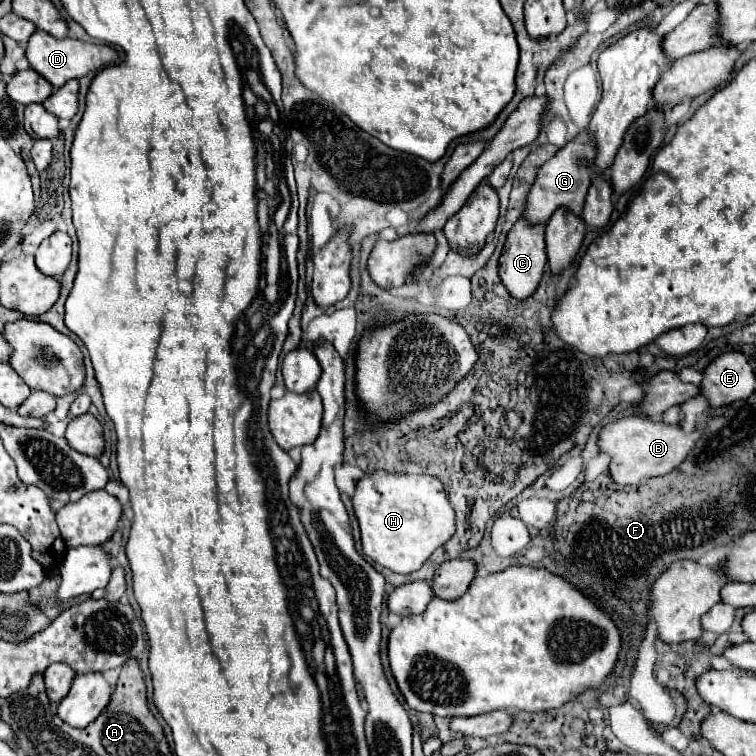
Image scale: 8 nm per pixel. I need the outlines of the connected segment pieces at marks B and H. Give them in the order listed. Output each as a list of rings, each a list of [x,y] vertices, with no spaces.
[[[629,415],[615,423],[609,423],[601,427],[597,437],[597,447],[601,453],[609,455],[609,477],[617,485],[639,485],[643,479],[659,477],[669,473],[685,455],[689,453],[689,447],[697,441],[699,431],[683,433],[679,425],[663,425],[655,423],[649,417],[643,415]]]
[[[389,471],[367,473],[357,485],[351,497],[355,517],[361,527],[361,545],[363,553],[375,563],[395,571],[395,573],[413,573],[417,571],[429,555],[441,547],[455,531],[455,515],[443,493],[443,485],[431,475],[397,475]]]

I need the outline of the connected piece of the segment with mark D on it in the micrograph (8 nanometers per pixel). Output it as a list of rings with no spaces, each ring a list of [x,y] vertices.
[[[35,31],[27,45],[27,59],[31,67],[43,75],[53,87],[63,87],[69,79],[81,79],[87,73],[97,73],[109,63],[117,63],[119,53],[109,45],[93,45],[77,39],[55,39],[45,31]]]

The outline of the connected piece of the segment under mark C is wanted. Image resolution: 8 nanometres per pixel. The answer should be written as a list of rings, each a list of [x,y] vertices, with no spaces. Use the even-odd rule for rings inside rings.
[[[527,219],[517,221],[505,241],[505,249],[499,257],[499,277],[505,283],[507,291],[513,297],[525,299],[525,295],[533,293],[537,289],[537,283],[541,281],[543,269],[547,263],[547,255],[545,255],[545,225],[543,223],[527,223]]]

